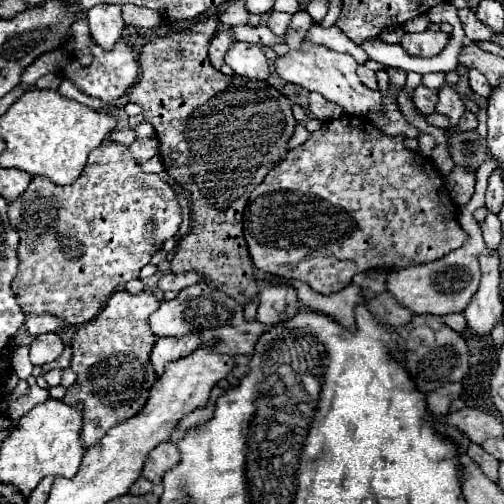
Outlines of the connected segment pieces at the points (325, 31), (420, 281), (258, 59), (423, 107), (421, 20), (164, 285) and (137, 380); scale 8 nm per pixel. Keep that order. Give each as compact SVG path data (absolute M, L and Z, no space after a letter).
M314 22L308 28L308 34L304 34L304 40L328 46L334 52L348 52L348 54L352 54L356 58L358 64L364 64L368 60L368 54L358 44L354 44L352 40L348 40L348 36L336 24L332 24L330 28L324 28L322 24Z
M488 158L480 170L476 172L476 192L472 196L472 200L460 210L460 224L462 228L470 234L470 240L454 250L452 254L446 254L444 258L436 260L436 262L430 262L430 264L422 264L422 266L410 266L410 268L404 268L404 270L396 270L396 272L390 272L388 274L388 290L394 294L394 298L410 308L412 312L416 314L436 314L436 316L446 316L446 314L454 314L454 312L464 312L466 304L470 302L470 298L474 296L474 292L478 290L478 284L480 284L480 264L478 264L478 258L488 254L490 250L486 248L484 244L484 238L482 238L482 230L480 230L480 224L474 220L472 212L476 208L482 208L484 206L484 192L486 192L486 182L492 174L492 170L498 166L498 162L494 158Z
M234 42L224 56L224 62L232 66L238 76L246 76L252 80L268 80L268 58L258 44L250 42Z
M418 86L412 94L412 100L416 104L416 108L422 112L422 114L432 114L434 108L436 108L436 102L438 102L438 90L430 90L426 86Z
M420 15L412 18L412 20L408 20L408 22L404 22L402 24L402 28L404 28L404 32L408 33L420 33L424 32L430 25L430 18L427 15Z
M164 274L160 280L158 280L158 288L162 290L162 292L168 292L168 290L176 290L176 292L180 292L180 290L184 290L186 286L190 286L190 284L196 284L200 280L200 276L196 276L196 274Z
M120 290L110 296L100 314L82 324L72 338L72 362L70 368L76 372L76 382L66 390L64 404L82 406L84 426L80 430L80 440L84 448L92 448L104 438L104 434L136 416L156 380L156 372L150 364L150 350L156 336L148 330L148 316L160 306L160 302L150 292L140 292L136 296Z

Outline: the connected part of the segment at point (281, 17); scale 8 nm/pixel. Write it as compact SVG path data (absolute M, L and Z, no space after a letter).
M272 12L272 16L270 16L270 20L268 20L268 26L270 26L270 30L274 32L274 34L286 34L286 30L288 30L288 24L290 24L290 20L292 20L292 14L282 14L282 12Z

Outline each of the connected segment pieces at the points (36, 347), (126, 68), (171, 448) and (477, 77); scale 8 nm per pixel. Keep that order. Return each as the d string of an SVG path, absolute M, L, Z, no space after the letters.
M48 332L36 338L30 344L30 360L32 364L48 364L60 358L64 352L64 342L58 332Z
M120 38L120 42L116 42L116 46L112 50L100 50L100 46L96 46L96 42L92 40L90 52L92 52L92 64L82 66L82 62L78 58L72 58L72 62L64 68L64 78L68 78L80 92L102 100L102 104L112 104L136 82L138 52L124 38Z
M162 442L158 444L154 450L150 450L146 462L144 462L144 470L142 476L148 478L150 482L158 484L164 476L166 470L170 470L172 466L178 464L178 446L172 442Z
M468 70L468 80L470 80L470 86L472 86L472 90L474 90L476 94L480 94L480 96L484 96L484 98L490 96L492 88L488 86L488 80L482 78L482 74L478 74L478 70Z

